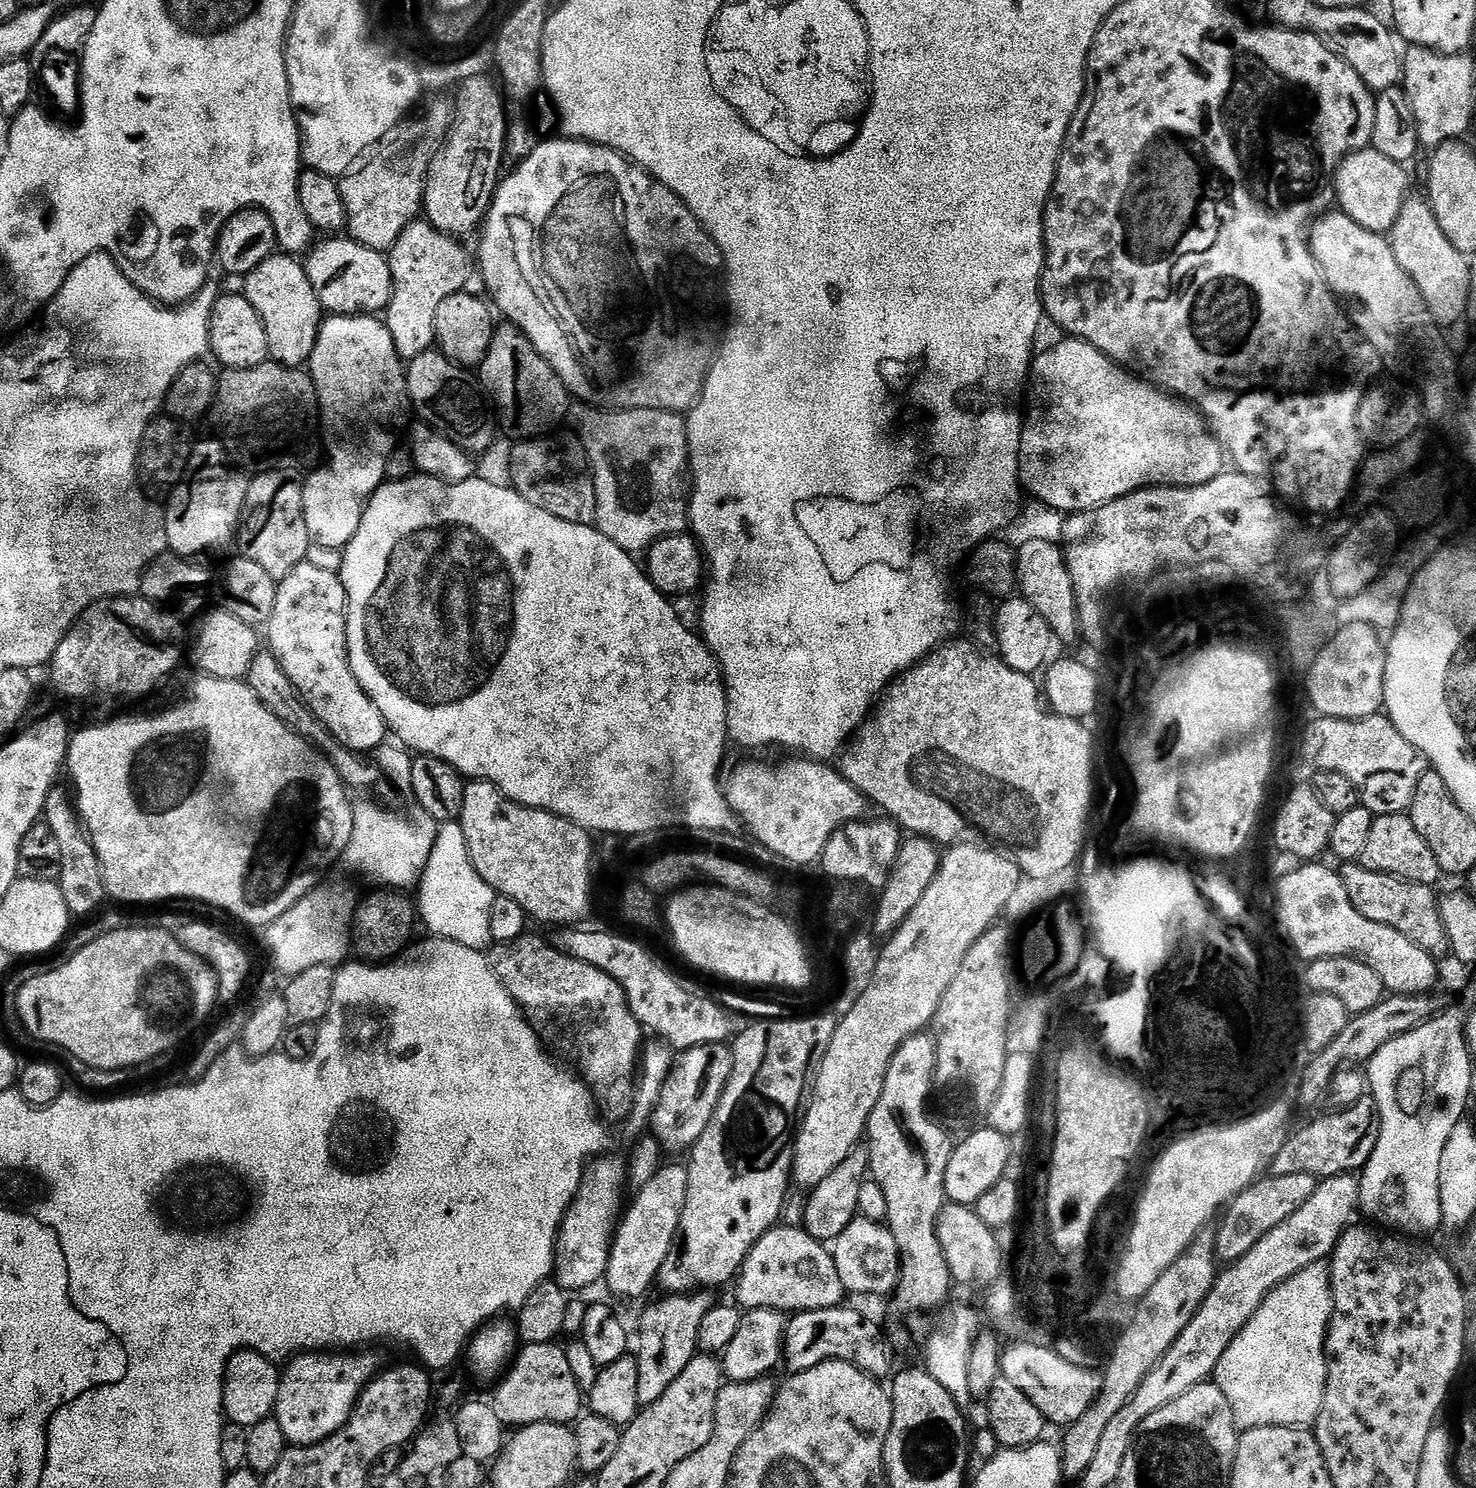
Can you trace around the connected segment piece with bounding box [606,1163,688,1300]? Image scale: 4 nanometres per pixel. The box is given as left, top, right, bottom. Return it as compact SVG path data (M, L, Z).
M683 1163L661 1167L660 1172L644 1184L632 1205L627 1205L611 1241L606 1283L616 1296L636 1300L651 1284L657 1283L662 1262L678 1240L682 1210L686 1206L688 1169Z

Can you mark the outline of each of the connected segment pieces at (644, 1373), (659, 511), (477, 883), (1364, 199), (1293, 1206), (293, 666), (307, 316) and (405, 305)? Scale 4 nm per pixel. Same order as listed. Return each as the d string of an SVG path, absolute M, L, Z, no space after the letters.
M664 1299L668 1300L646 1309L640 1316L640 1345L635 1345L634 1355L638 1362L638 1402L642 1406L658 1402L698 1352L698 1326L704 1312L680 1312L676 1301L679 1299Z
M580 406L576 412L576 424L580 427L578 439L584 445L584 454L588 458L588 466L592 469L592 481L596 491L596 522L595 527L600 529L610 542L614 542L623 552L629 554L643 553L653 542L660 540L664 536L674 536L683 533L689 527L688 523L688 499L690 488L686 483L689 475L688 466L688 436L686 420L683 415L675 412L663 412L657 408L626 408L623 410L601 410L596 406Z
M459 821L442 822L437 827L435 844L423 878L417 884L416 894L419 919L433 937L458 942L459 945L483 952L493 945L489 914L497 893L474 870Z
M1375 150L1355 152L1353 156L1348 156L1341 164L1339 171L1336 172L1334 181L1338 204L1343 215L1358 222L1358 226L1362 226L1370 232L1391 233L1404 202L1410 196L1408 170L1405 165L1396 164Z
M1308 1174L1265 1175L1227 1206L1216 1232L1217 1254L1228 1260L1224 1262L1241 1260L1267 1232L1274 1230L1274 1226L1286 1222L1290 1214L1310 1202L1310 1194L1314 1194L1317 1183L1317 1177Z
M301 562L296 567L289 568L288 575L276 585L274 614L266 625L267 647L276 655L276 660L282 666L282 670L286 670L286 678L290 678L290 682L296 688L297 696L301 696L308 703L308 709L324 723L326 731L351 752L372 754L385 743L390 729L388 723L382 718L382 710L374 706L366 690L362 690L358 678L354 678L346 642L347 621L348 599L344 583L340 581L339 575Z
M292 254L267 256L242 280L243 295L247 296L254 310L258 310L266 326L269 357L285 364L288 370L300 370L309 363L322 323L322 309L314 286L310 286L308 269L296 260L299 259Z
M417 218L401 234L398 242L394 242L394 246L387 253L392 275L392 300L386 309L386 325L401 361L407 362L418 358L418 354L429 351L436 344L434 314L438 314L438 306L442 306L442 302L446 302L450 294L463 292L469 287L468 256L460 244L463 243L438 231L428 223L427 219Z

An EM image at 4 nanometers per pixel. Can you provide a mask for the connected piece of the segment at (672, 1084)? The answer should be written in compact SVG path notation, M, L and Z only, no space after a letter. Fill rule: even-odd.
M724 1042L685 1048L679 1053L650 1123L651 1131L665 1149L688 1150L698 1138L702 1138L702 1130L710 1126L733 1070L732 1050Z

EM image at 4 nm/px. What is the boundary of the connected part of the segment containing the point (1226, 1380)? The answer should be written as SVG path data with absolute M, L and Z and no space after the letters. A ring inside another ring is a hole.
M1327 1263L1311 1264L1301 1272L1290 1277L1284 1284L1280 1284L1262 1302L1262 1306L1252 1315L1250 1322L1246 1322L1243 1330L1236 1335L1234 1342L1222 1354L1222 1362L1218 1362L1214 1373L1214 1382L1226 1394L1226 1402L1230 1402L1230 1410L1234 1410L1234 1418L1241 1429L1250 1428L1299 1428L1315 1425L1322 1398L1324 1397L1324 1379L1328 1377L1326 1361L1324 1359L1324 1337L1328 1335L1328 1320L1332 1316L1332 1274Z

